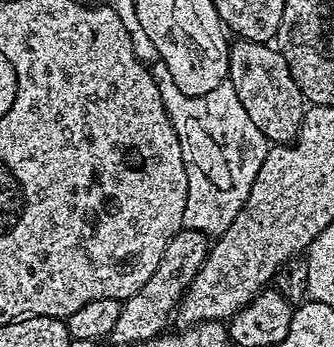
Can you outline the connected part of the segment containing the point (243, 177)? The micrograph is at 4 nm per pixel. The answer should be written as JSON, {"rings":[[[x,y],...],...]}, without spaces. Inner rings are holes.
{"rings":[[[160,61],[152,64],[153,80],[163,97],[163,105],[169,114],[171,125],[179,137],[179,149],[183,157],[183,165],[187,169],[187,209],[183,209],[185,227],[191,231],[203,233],[206,237],[222,235],[235,221],[239,209],[243,209],[243,201],[247,201],[247,193],[251,193],[251,185],[259,173],[259,165],[263,165],[267,150],[267,141],[259,129],[247,117],[247,109],[239,102],[235,89],[229,82],[220,83],[211,93],[202,95],[184,95],[175,85],[167,65]]]}

